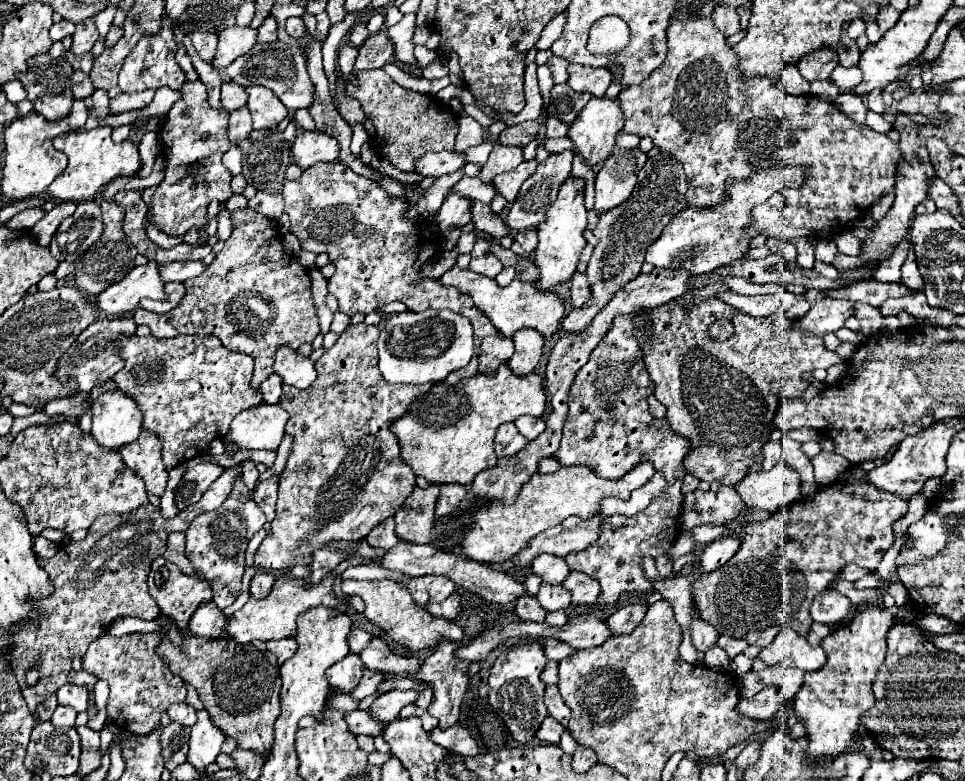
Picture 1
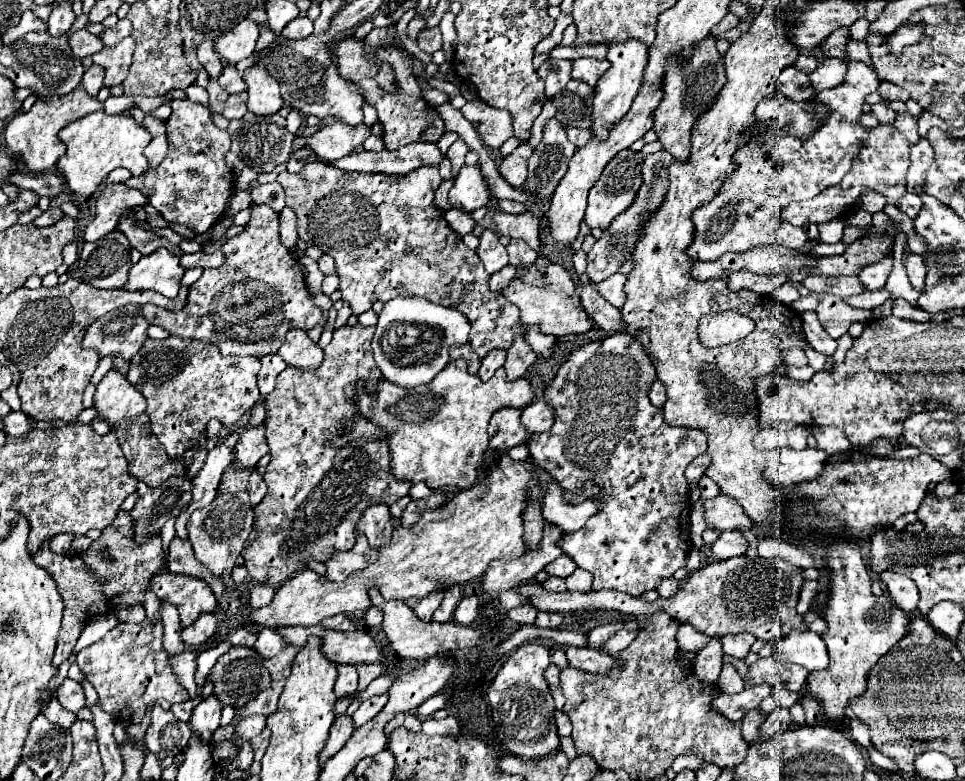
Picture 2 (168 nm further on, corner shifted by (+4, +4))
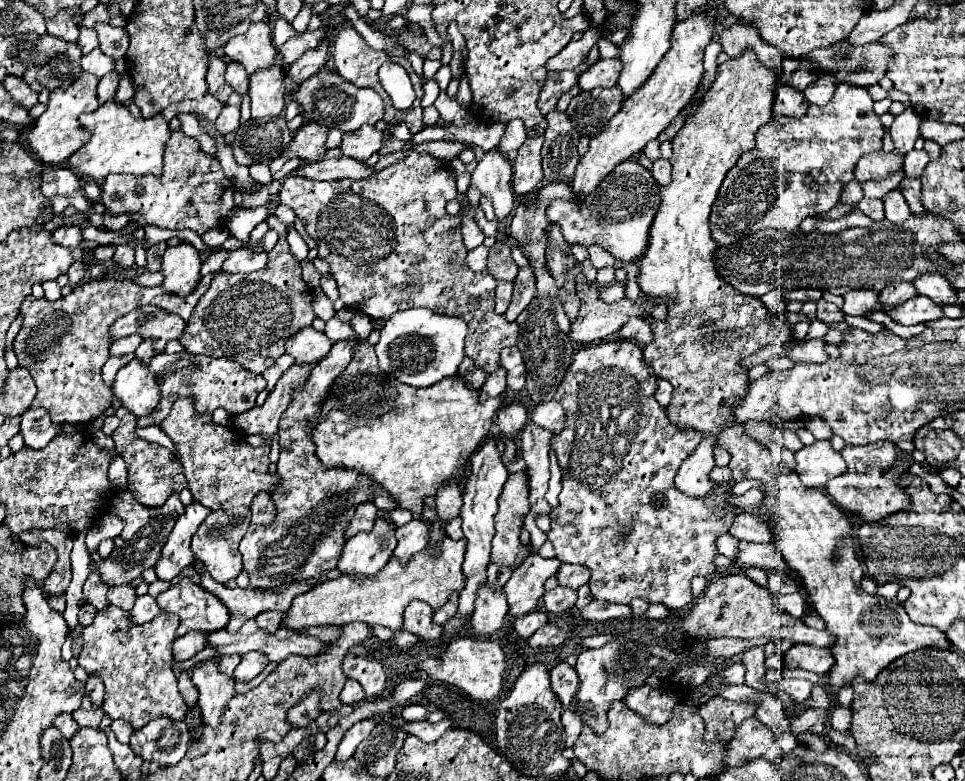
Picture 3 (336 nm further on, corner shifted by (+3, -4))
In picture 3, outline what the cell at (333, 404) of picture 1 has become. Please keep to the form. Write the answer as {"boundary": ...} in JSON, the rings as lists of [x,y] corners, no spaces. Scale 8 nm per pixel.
{"boundary":[[[347,340],[335,342],[331,352],[329,352],[329,356],[325,356],[311,370],[311,376],[309,376],[309,380],[305,384],[305,390],[293,394],[293,402],[289,404],[289,408],[281,416],[281,422],[279,422],[281,456],[279,456],[279,462],[277,462],[277,472],[279,472],[283,482],[281,482],[279,490],[273,492],[273,502],[277,506],[277,518],[269,526],[251,524],[247,534],[243,536],[243,540],[239,544],[239,552],[243,556],[243,570],[249,574],[251,588],[257,588],[257,590],[281,590],[281,588],[287,588],[289,584],[309,580],[309,578],[317,578],[317,576],[323,576],[325,572],[333,570],[337,566],[337,560],[341,558],[341,552],[343,552],[343,546],[345,546],[343,532],[345,532],[347,524],[351,522],[351,518],[355,514],[355,508],[361,502],[371,500],[371,494],[381,492],[381,488],[377,484],[373,484],[367,476],[357,474],[353,470],[341,470],[341,468],[323,470],[321,462],[315,456],[315,444],[313,444],[313,440],[309,436],[309,426],[319,420],[321,404],[327,400],[329,386],[345,370],[345,364],[349,364],[351,358],[353,358],[353,346],[355,344],[347,342]]]}

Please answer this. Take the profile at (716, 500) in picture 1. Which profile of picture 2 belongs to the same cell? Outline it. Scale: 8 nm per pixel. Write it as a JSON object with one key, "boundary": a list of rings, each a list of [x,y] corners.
{"boundary":[[[719,494],[704,502],[704,520],[710,530],[750,528],[752,520],[744,514],[740,504],[730,496]]]}

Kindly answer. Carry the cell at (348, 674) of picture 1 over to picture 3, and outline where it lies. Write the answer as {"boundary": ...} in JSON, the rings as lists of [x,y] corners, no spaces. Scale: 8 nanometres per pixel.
{"boundary":[[[347,680],[345,688],[341,692],[341,702],[343,704],[359,704],[361,700],[365,700],[365,692],[361,688],[361,684],[357,680]]]}

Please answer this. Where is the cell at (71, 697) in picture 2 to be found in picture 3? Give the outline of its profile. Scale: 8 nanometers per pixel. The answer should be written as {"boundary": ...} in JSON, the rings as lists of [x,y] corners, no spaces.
{"boundary":[[[85,696],[85,698],[83,698],[83,704],[73,712],[73,718],[75,718],[75,722],[77,722],[79,726],[93,726],[93,728],[99,728],[103,716],[105,716],[103,706],[101,706],[101,708],[95,706],[89,696]]]}

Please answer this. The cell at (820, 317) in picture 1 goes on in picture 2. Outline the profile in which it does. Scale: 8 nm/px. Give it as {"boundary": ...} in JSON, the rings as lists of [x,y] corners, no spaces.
{"boundary":[[[882,288],[882,290],[866,290],[862,294],[854,294],[854,296],[848,296],[848,298],[842,298],[846,304],[854,306],[854,308],[864,308],[864,310],[872,310],[880,304],[884,304],[884,300],[888,298],[888,292]]]}

